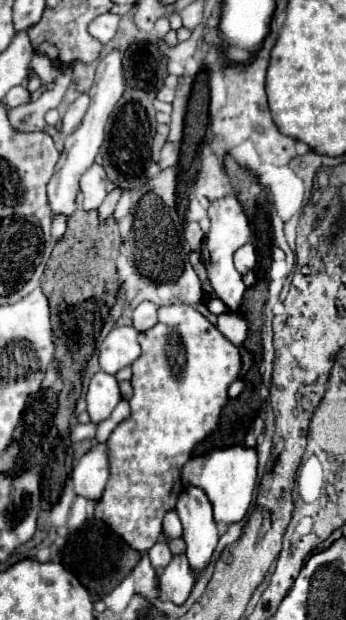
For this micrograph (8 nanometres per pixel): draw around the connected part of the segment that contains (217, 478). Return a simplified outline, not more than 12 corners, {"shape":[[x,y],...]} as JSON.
{"shape":[[245,444],[191,458],[183,486],[199,486],[217,524],[241,520],[257,486]]}

